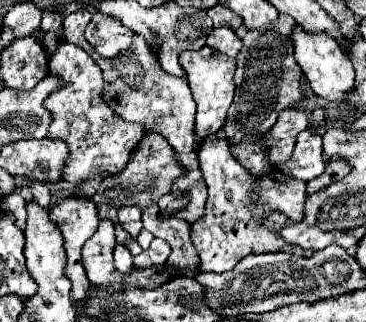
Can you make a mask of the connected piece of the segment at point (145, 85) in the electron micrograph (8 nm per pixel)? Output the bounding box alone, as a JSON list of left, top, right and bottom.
[91,34,207,224]

